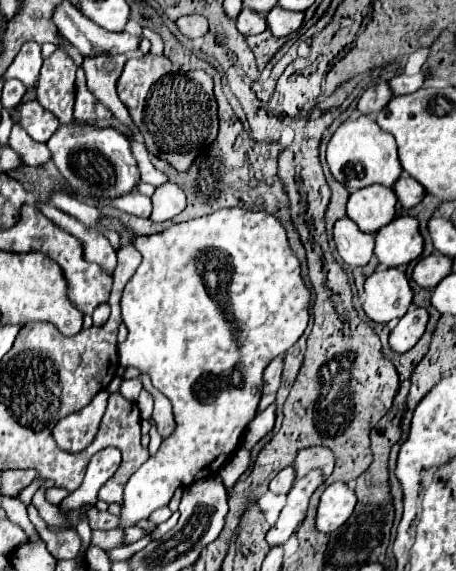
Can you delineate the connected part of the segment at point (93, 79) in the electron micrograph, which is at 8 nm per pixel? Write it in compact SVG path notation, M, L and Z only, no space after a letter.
M97 55L83 61L83 69L87 75L87 87L95 95L95 99L105 105L113 117L129 127L133 137L139 137L139 129L135 129L135 123L131 121L131 115L127 107L119 101L117 95L117 79L125 65L125 55Z

